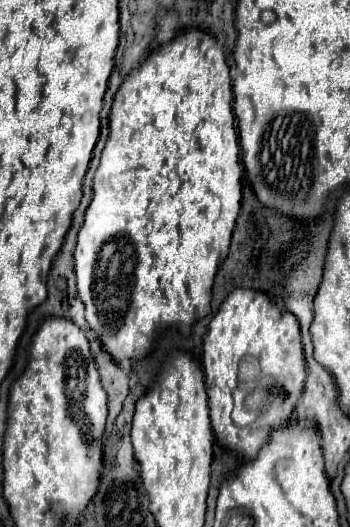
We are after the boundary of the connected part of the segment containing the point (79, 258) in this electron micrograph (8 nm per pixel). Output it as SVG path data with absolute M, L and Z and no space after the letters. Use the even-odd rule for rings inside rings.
M188 30L178 34L174 40L154 48L150 56L144 60L140 68L128 74L124 84L114 96L112 110L110 110L110 136L102 150L102 160L94 176L94 196L86 210L86 220L78 232L78 244L74 250L74 272L76 272L76 290L78 298L86 306L86 320L92 330L96 330L98 340L102 342L104 350L116 360L140 360L144 358L152 342L164 332L168 326L178 326L190 330L196 318L206 316L210 312L212 302L212 284L220 264L226 260L230 250L232 230L240 212L242 200L242 166L240 166L240 146L238 134L234 128L234 114L232 114L232 80L230 68L224 60L224 48L218 48L218 40L202 30Z

